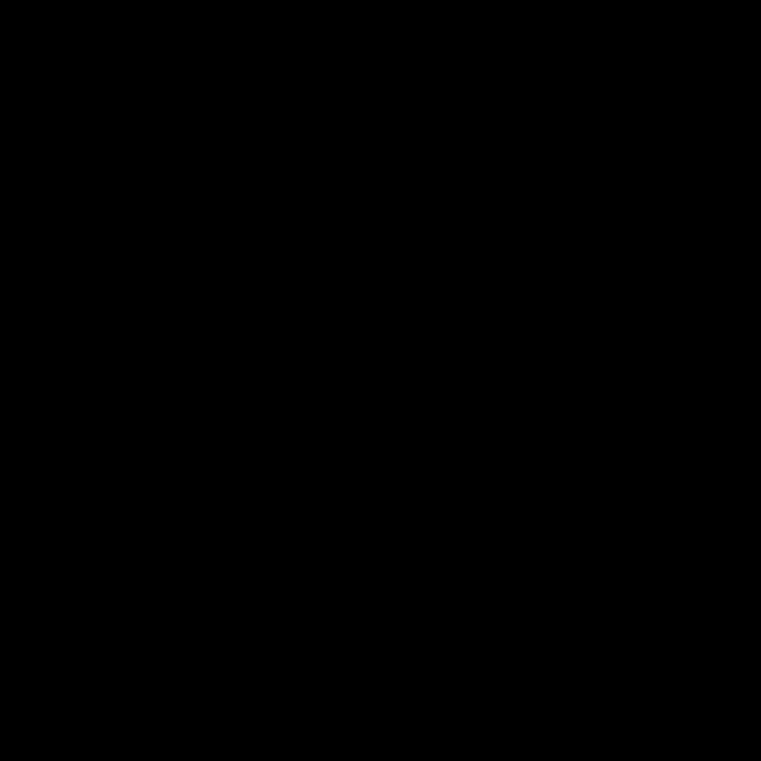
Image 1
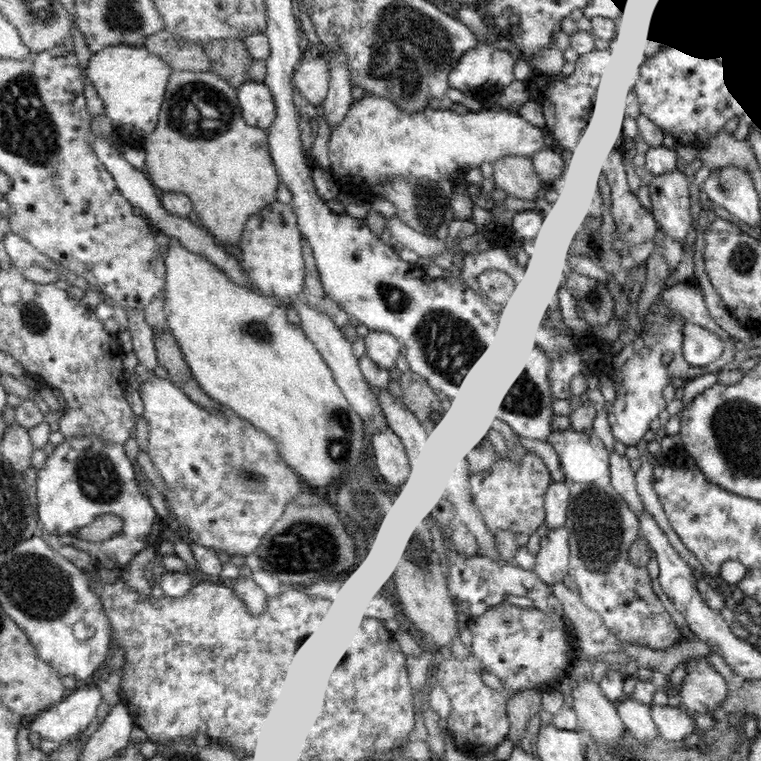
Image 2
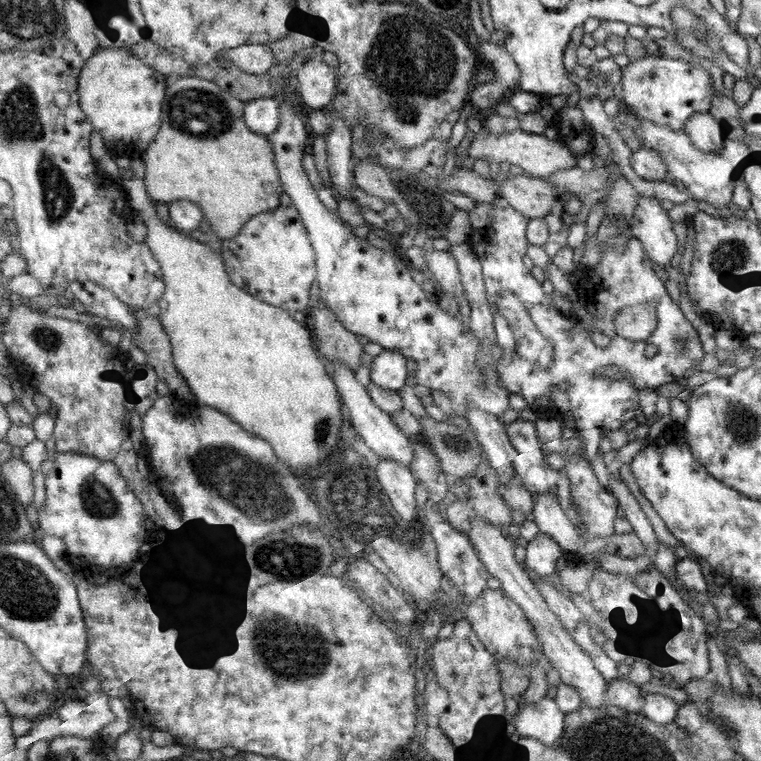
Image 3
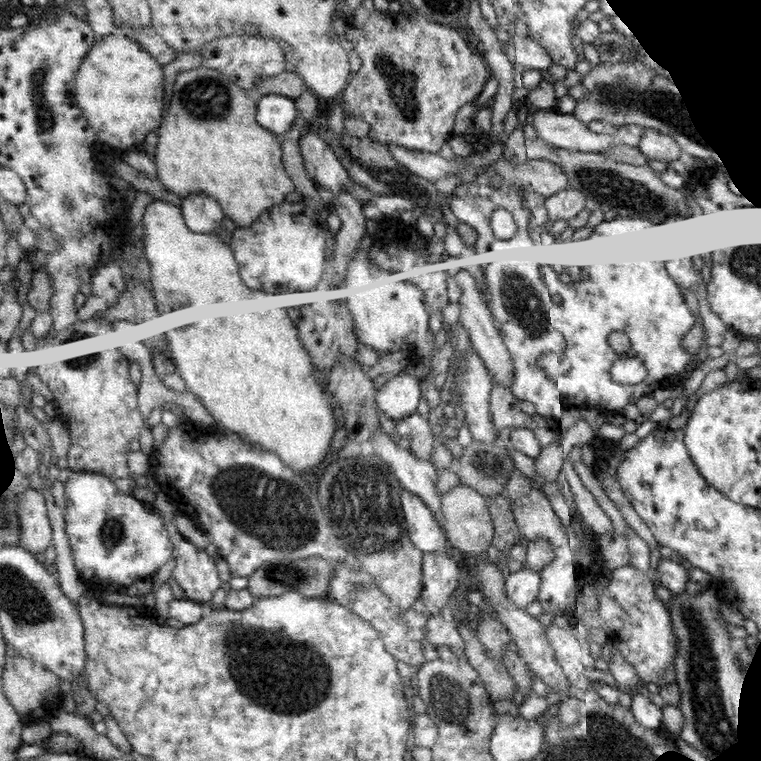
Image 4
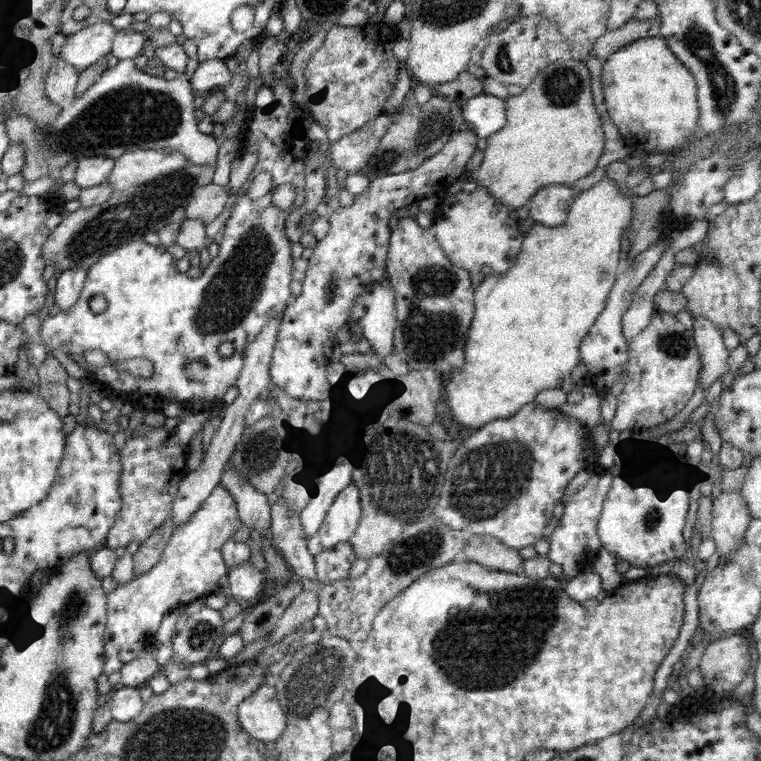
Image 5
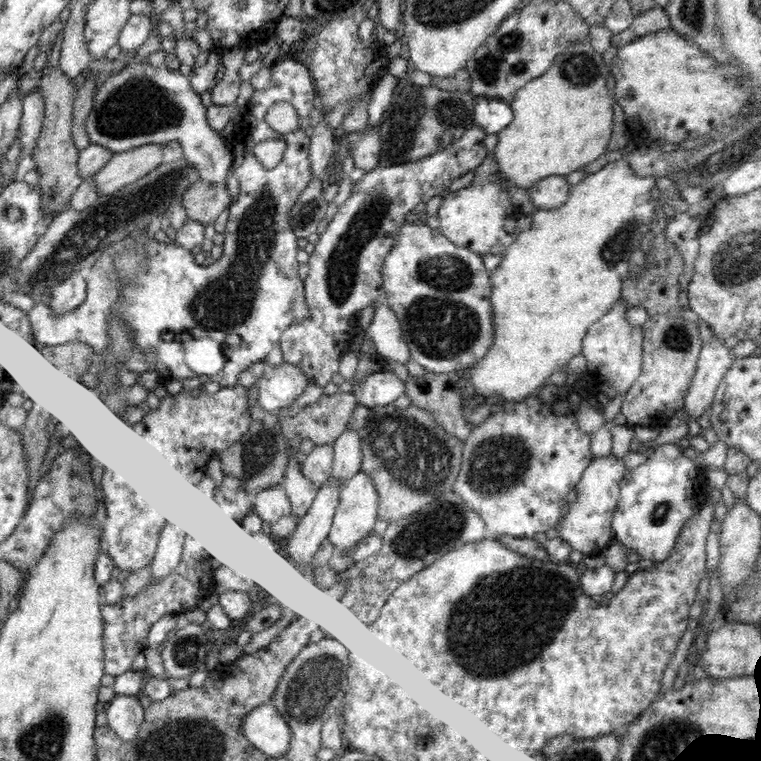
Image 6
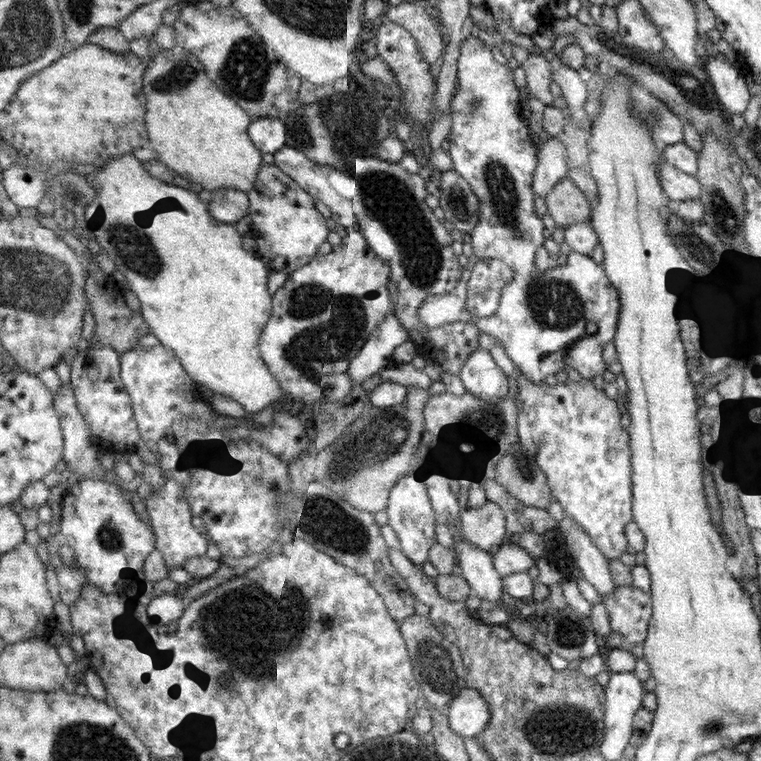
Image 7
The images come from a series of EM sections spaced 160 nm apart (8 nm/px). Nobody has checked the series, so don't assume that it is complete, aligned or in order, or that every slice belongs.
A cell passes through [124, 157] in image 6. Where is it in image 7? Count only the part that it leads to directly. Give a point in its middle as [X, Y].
[680, 186]

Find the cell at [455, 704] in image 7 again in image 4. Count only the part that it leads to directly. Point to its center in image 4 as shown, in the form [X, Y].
[514, 740]

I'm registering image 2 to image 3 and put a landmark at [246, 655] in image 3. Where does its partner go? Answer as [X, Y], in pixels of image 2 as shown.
[221, 653]

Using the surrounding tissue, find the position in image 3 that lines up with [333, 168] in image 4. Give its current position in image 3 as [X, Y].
[323, 167]

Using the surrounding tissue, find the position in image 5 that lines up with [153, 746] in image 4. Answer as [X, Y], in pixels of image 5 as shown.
[610, 722]

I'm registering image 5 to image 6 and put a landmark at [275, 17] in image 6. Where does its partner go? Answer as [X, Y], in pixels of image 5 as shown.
[272, 20]

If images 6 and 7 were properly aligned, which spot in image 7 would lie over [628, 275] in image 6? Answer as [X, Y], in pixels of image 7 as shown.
[139, 296]

